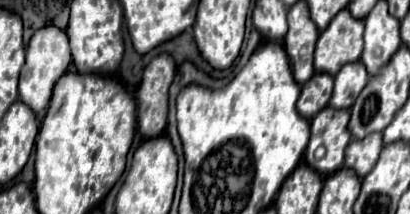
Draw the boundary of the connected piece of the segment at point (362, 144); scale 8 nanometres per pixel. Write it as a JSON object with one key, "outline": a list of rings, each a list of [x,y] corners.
{"outline":[[[379,133],[367,135],[367,139],[361,139],[361,141],[353,139],[347,147],[345,167],[357,171],[359,177],[365,177],[377,163],[381,149],[383,149],[383,139]]]}

